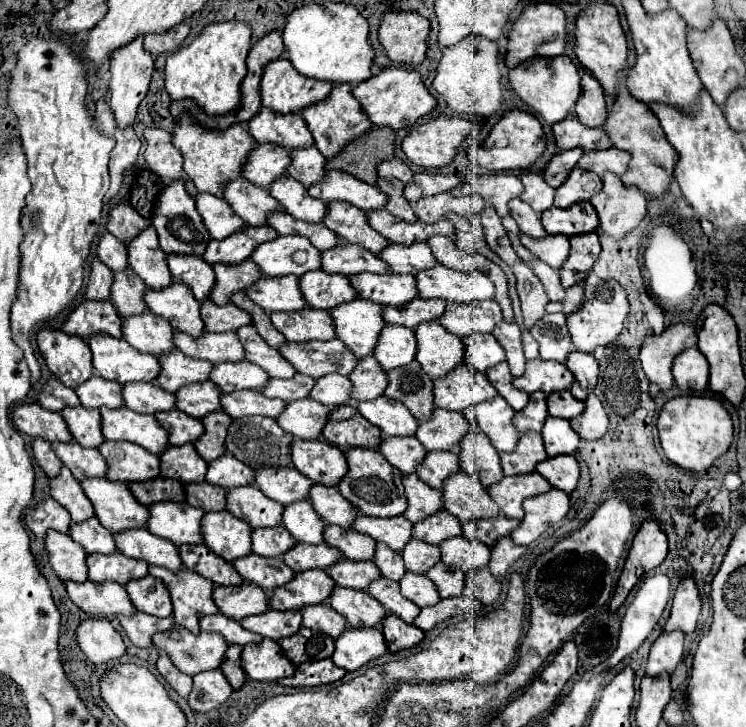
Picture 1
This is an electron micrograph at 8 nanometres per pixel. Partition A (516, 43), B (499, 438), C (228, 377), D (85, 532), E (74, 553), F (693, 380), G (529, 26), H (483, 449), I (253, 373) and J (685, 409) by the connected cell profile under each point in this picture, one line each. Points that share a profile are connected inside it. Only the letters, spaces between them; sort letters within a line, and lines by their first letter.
A G
B
C I
D
E
F
H
J

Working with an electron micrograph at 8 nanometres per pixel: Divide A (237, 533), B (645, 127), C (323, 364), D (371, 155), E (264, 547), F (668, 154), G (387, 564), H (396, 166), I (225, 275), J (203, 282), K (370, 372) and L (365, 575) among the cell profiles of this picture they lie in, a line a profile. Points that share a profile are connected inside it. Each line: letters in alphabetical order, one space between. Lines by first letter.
A
B F
C
D
E
G
H
I
J
K
L

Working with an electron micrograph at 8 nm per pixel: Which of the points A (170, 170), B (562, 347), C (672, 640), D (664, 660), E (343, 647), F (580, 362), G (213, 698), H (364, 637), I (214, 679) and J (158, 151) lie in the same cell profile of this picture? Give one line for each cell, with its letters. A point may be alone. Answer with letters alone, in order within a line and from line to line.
A J
B
C D
E H
F
G I

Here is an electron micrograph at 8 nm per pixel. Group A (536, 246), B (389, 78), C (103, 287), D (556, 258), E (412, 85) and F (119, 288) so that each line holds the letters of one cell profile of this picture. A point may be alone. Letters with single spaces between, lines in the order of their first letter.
A D
B E
C
F

